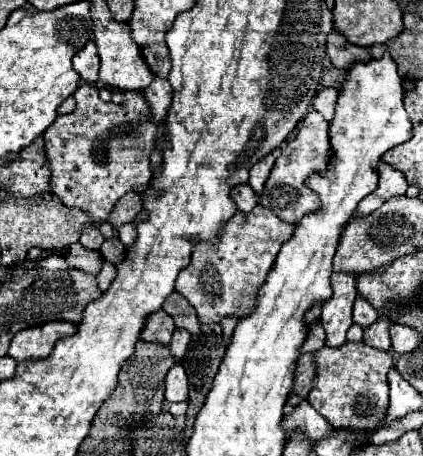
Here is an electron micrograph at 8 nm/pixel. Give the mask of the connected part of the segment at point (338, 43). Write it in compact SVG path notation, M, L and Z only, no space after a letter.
M333 31L327 37L327 57L331 59L331 63L337 69L343 69L343 71L349 71L355 63L371 61L371 55L369 55L369 51L365 47L349 43L337 31Z

